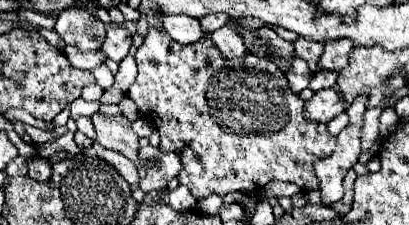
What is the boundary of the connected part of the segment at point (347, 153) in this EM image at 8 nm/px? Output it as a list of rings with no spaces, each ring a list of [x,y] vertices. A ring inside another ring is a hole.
[[[358,96],[346,110],[350,116],[350,124],[338,134],[336,150],[328,158],[314,162],[314,170],[316,170],[316,176],[320,178],[320,192],[326,206],[342,198],[344,194],[342,180],[346,172],[358,162],[360,134],[364,126],[366,108],[368,108],[368,96]]]

